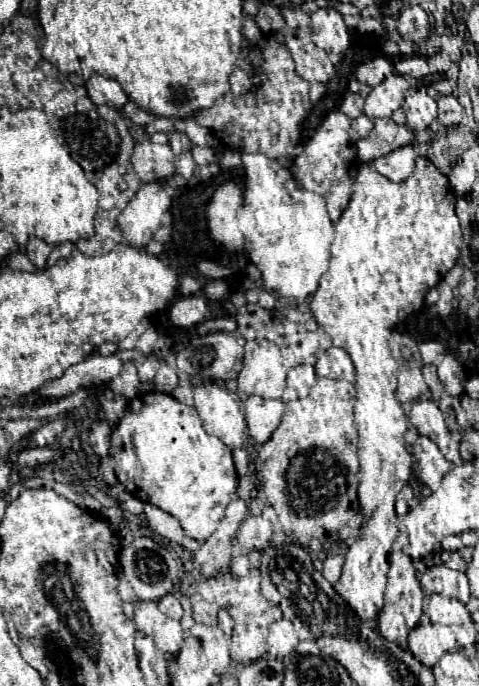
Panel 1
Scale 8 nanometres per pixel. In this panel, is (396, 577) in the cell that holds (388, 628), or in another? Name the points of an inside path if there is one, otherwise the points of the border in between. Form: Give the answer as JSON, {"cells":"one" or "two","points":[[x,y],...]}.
{"cells":"one","points":[[388,603]]}

